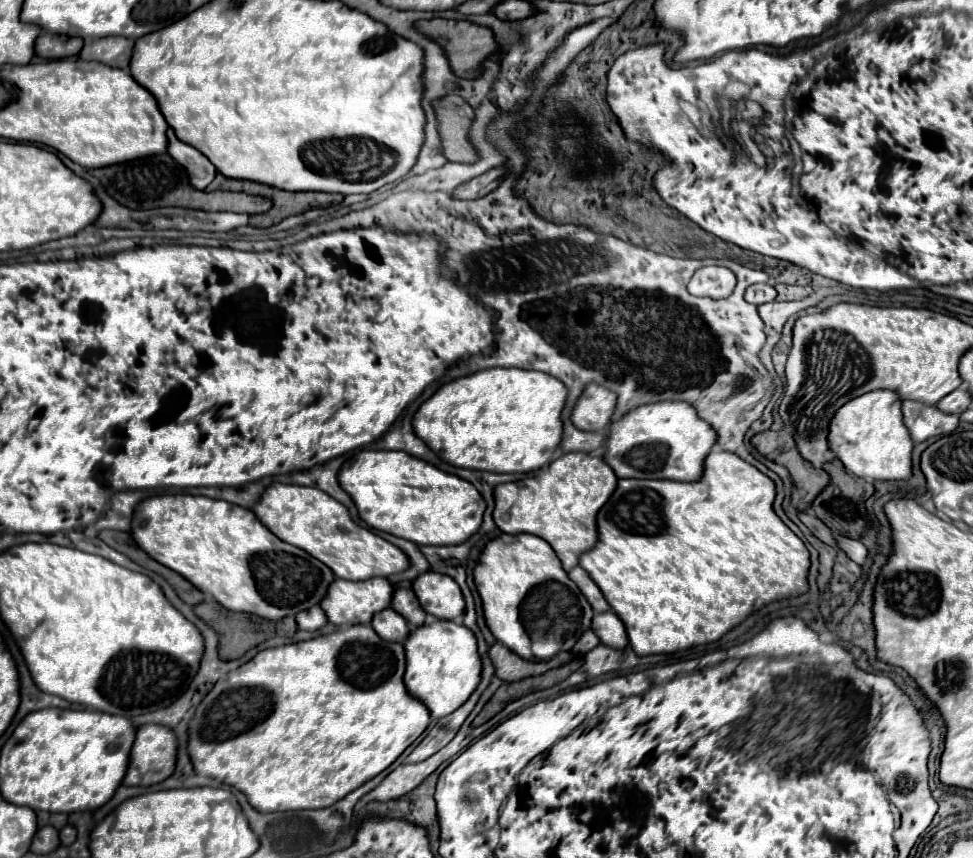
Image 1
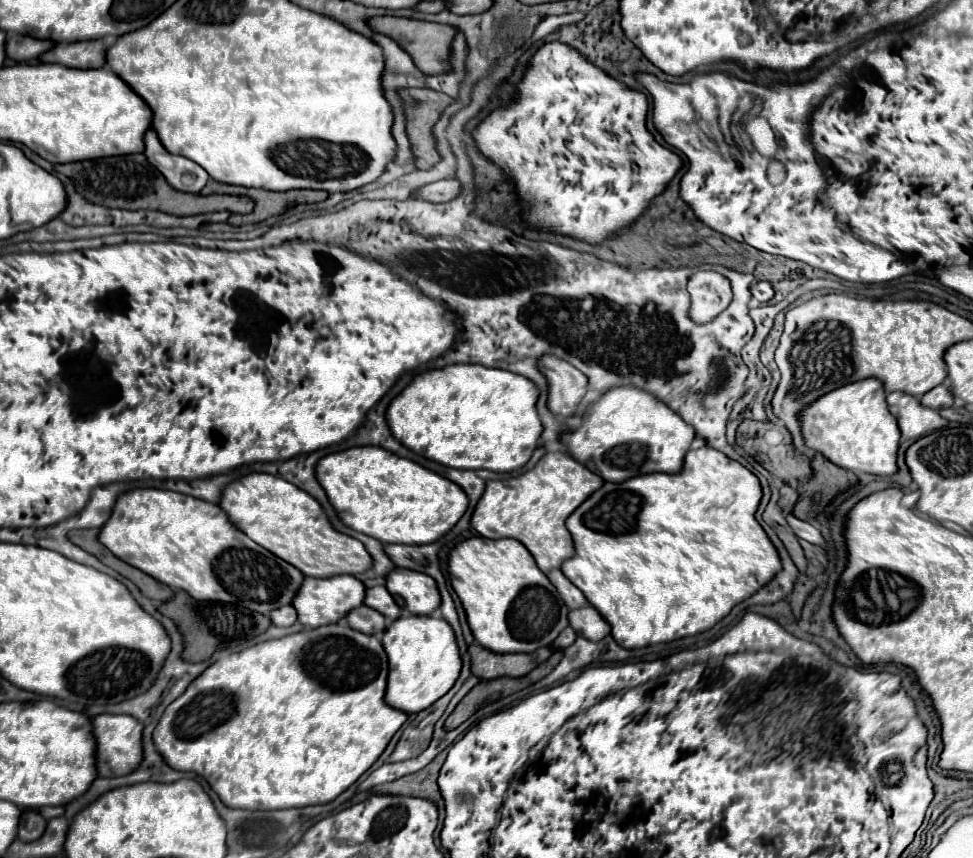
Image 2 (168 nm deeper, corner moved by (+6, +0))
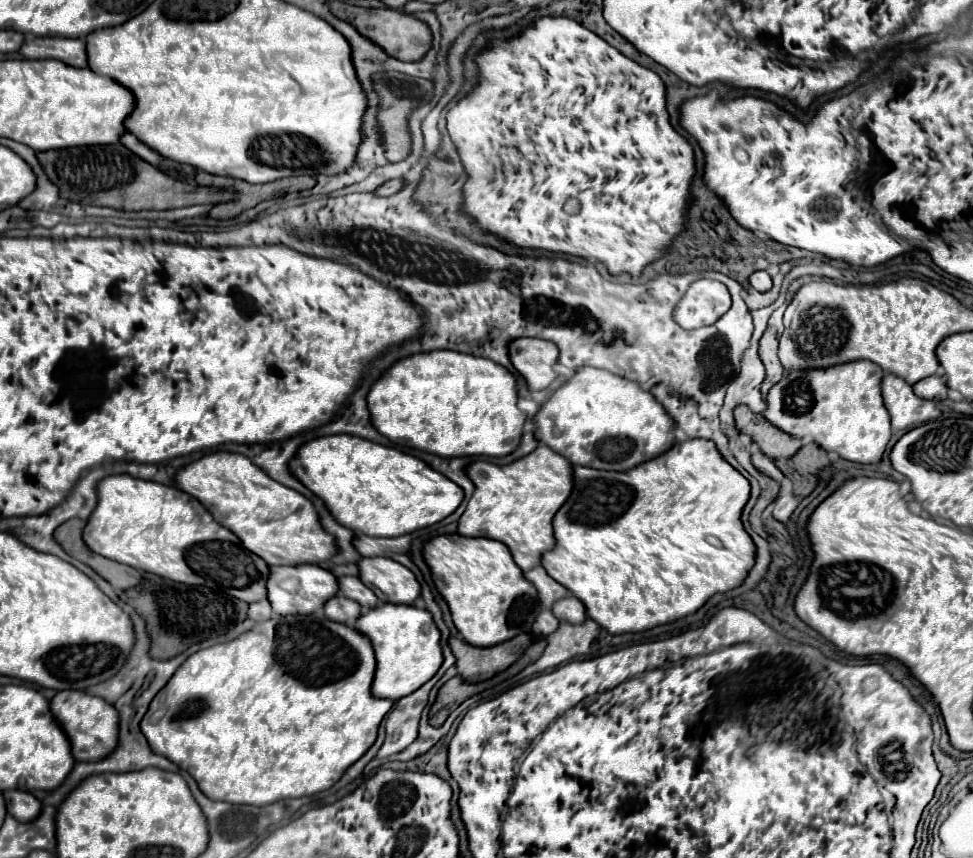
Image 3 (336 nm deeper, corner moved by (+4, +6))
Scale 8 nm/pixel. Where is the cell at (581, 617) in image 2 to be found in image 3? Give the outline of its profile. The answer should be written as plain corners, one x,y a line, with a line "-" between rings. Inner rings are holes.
565,596
563,600
557,600
553,604
553,616
559,622
571,622
571,624
587,620
585,608
583,608
583,604
575,596

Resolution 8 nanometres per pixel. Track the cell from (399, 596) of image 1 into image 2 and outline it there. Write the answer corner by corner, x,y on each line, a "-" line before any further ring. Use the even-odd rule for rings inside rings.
375,586
375,588
367,588
365,594
365,604
379,610
387,620
395,622
401,616
401,608
395,602
395,598
387,592
385,586

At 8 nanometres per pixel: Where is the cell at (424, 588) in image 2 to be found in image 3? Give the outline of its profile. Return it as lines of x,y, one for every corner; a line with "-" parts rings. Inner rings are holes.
361,558
357,562
359,580
379,588
389,602
413,604
419,598
419,582
415,576
399,562
389,558

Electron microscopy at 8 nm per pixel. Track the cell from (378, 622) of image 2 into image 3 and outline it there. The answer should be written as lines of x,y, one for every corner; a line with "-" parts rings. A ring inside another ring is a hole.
333,596
323,604
325,616
329,620
337,620
343,624
355,624
355,620
361,616
361,608
357,608
357,604
353,604
353,600
345,600
345,596

